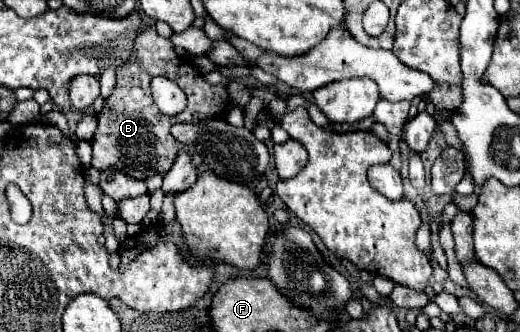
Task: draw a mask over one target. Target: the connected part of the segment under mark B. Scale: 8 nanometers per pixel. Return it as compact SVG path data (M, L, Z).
M154 26L144 28L142 34L138 34L134 46L138 46L140 62L134 62L134 66L122 66L122 70L116 72L116 88L104 102L104 110L98 116L92 168L100 172L106 168L116 168L124 174L130 174L132 178L146 180L152 174L166 174L176 154L182 150L180 142L170 134L170 126L176 124L178 116L166 116L154 104L150 94L152 76L166 76L180 84L188 96L188 106L182 114L214 114L226 120L230 96L228 84L208 84L192 62L176 56L172 42L158 36Z

